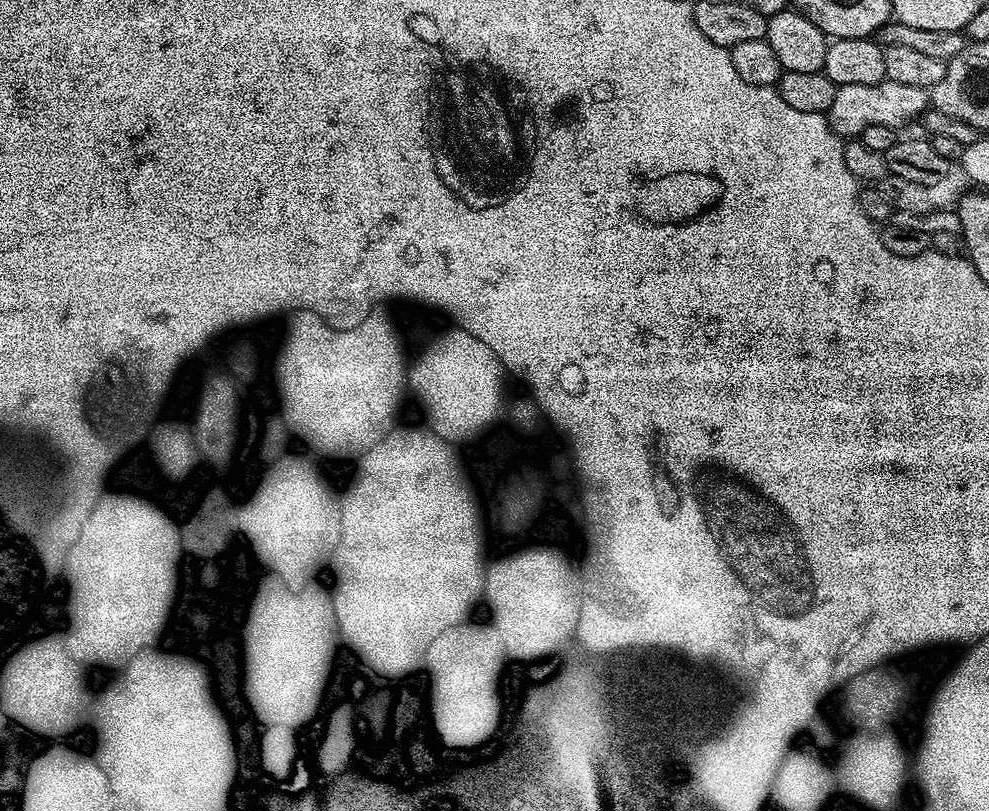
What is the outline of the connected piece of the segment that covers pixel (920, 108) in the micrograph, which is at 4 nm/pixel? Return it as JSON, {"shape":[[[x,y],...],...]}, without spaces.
{"shape":[[[885,79],[882,83],[876,83],[874,86],[867,85],[841,85],[835,94],[834,104],[828,113],[829,123],[842,138],[858,138],[865,132],[869,126],[890,126],[891,128],[901,129],[902,125],[912,121],[917,117],[919,119],[930,106],[929,93],[920,87],[905,86],[902,83],[896,83],[893,80]]]}

